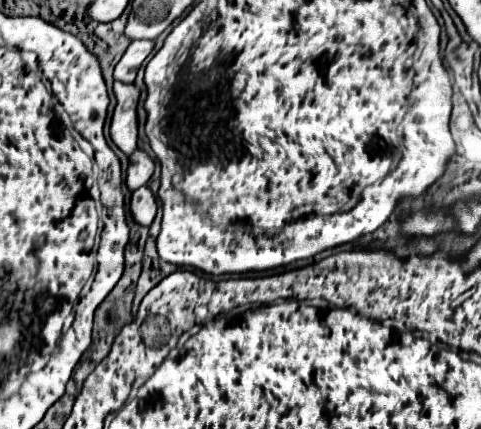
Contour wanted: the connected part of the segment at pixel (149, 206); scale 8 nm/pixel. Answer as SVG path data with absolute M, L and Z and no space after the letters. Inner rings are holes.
M141 186L141 188L137 188L133 192L131 214L139 224L151 226L151 222L153 222L153 218L157 214L157 196L151 192L149 186Z

